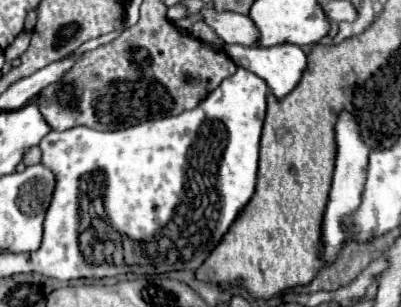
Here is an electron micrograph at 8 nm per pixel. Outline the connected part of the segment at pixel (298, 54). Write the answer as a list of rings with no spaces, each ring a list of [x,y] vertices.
[[[290,43],[268,49],[226,45],[226,53],[234,57],[236,65],[260,75],[268,83],[270,93],[276,97],[284,97],[296,87],[306,65],[304,51]]]

